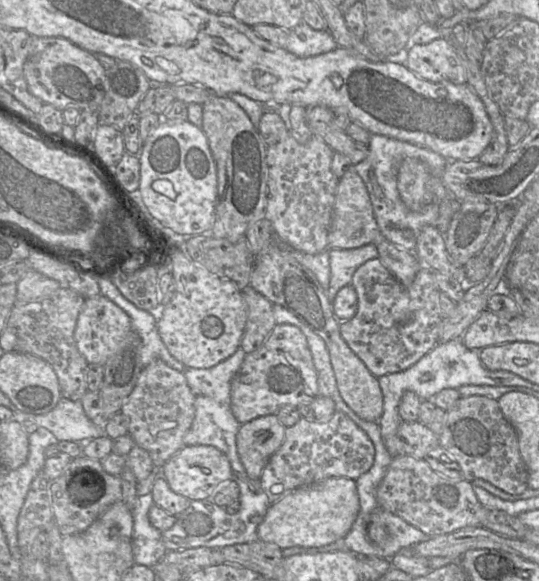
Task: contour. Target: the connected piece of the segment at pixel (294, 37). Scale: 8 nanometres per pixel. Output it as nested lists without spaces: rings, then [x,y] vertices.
[[[301,22],[288,32],[285,50],[302,58],[317,56],[337,47],[328,30],[315,30]]]

